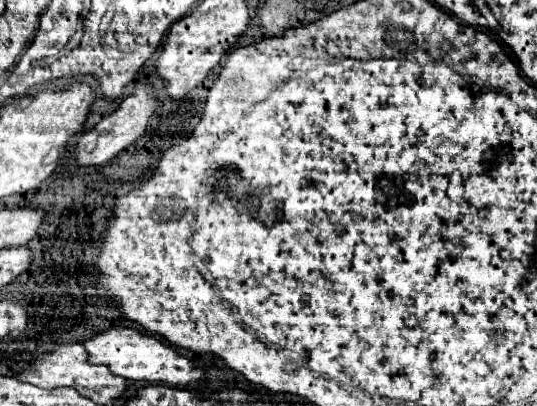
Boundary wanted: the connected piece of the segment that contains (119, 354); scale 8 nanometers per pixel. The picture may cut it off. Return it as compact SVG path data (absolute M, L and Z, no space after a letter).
M111 327L101 331L89 339L83 339L81 345L89 353L89 361L95 365L109 367L111 373L117 373L131 381L147 381L147 383L165 383L165 385L191 385L201 383L205 375L193 367L193 363L179 355L171 345L159 341L153 335L145 335L137 329L127 327Z

